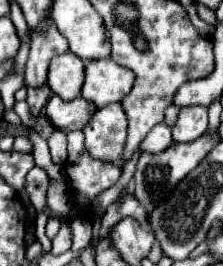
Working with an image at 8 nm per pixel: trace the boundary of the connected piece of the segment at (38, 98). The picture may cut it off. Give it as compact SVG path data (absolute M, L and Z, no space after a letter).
M42 85L42 87L26 87L28 89L28 105L30 105L30 111L32 115L38 115L40 109L46 105L48 97L50 97L50 87L48 85Z

